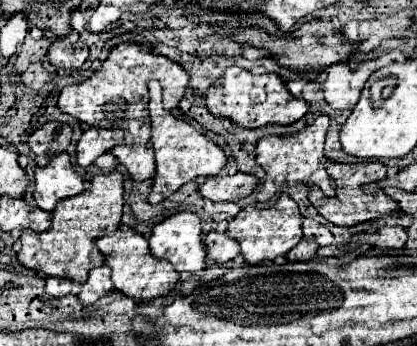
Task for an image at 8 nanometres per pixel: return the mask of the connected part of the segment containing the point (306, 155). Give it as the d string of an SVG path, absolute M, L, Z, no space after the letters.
M319 115L313 125L309 125L307 129L293 133L293 135L265 135L257 141L257 163L263 167L265 171L265 183L259 185L259 193L257 199L259 201L269 201L271 197L275 197L279 193L281 187L285 185L295 185L295 183L305 183L305 185L331 185L331 177L325 171L325 155L323 155L323 145L325 145L325 133L329 127L329 115Z

